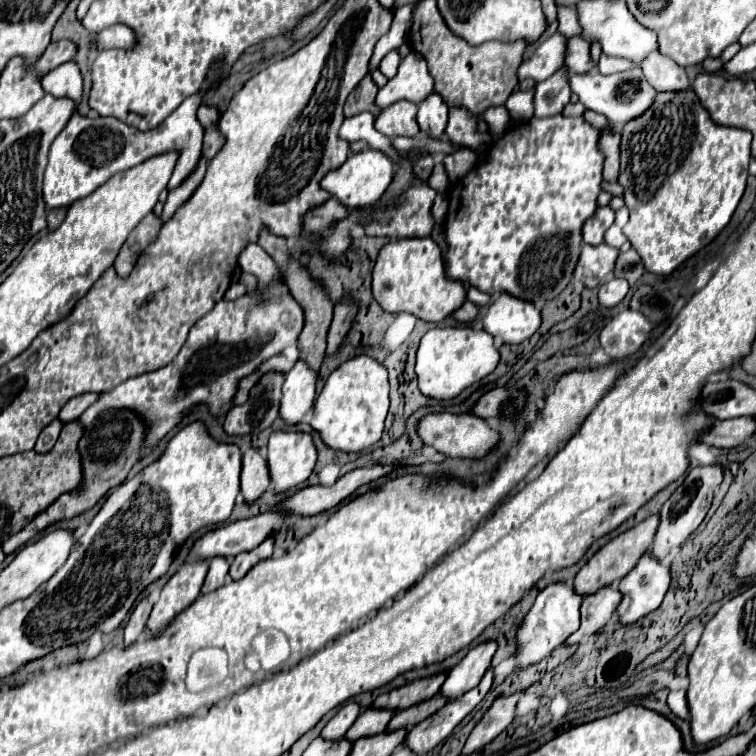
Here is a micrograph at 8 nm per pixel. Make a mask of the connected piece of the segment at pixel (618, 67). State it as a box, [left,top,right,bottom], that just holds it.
[598,54,632,74]

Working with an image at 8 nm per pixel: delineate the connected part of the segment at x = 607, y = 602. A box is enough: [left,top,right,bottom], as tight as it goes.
[566,586,622,644]

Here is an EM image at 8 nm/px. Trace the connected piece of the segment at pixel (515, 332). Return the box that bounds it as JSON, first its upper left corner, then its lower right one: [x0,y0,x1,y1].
[484,294,540,349]

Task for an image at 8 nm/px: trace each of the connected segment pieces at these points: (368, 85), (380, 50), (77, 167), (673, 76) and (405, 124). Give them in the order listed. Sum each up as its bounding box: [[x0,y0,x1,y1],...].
[[346,74,380,118],[370,2,416,70],[44,92,204,210],[642,52,690,90],[376,100,418,136]]

